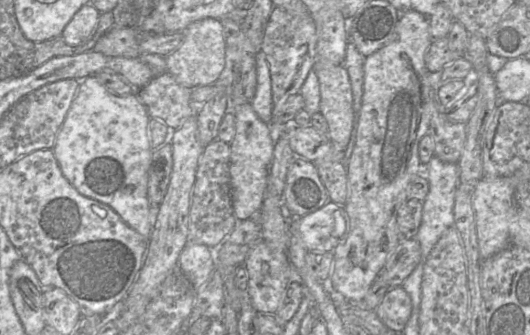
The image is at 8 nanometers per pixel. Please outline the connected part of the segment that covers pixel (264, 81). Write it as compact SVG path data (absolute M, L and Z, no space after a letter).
M265 53L256 54L257 85L251 105L257 116L266 124L272 121L272 90L269 64Z

